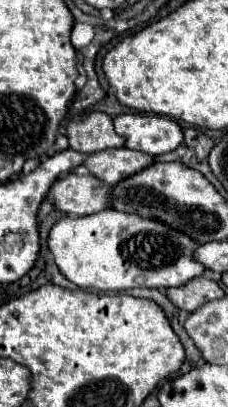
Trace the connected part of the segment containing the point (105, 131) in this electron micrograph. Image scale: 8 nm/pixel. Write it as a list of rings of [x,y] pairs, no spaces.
[[[87,113],[87,119],[81,123],[67,123],[67,137],[71,149],[91,155],[111,147],[125,147],[125,139],[115,133],[113,119],[107,113]]]

